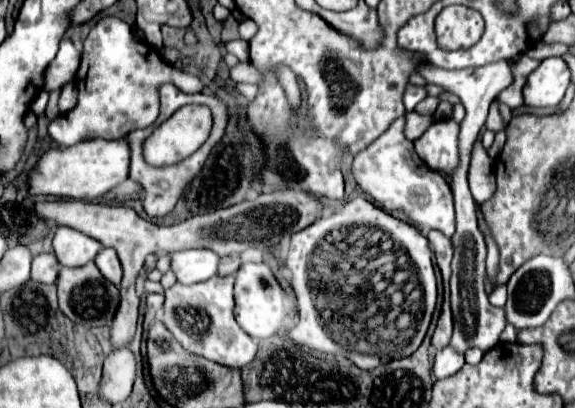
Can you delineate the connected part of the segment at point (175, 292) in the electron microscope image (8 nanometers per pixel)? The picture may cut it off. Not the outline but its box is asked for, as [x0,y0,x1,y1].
[165,277,257,367]

